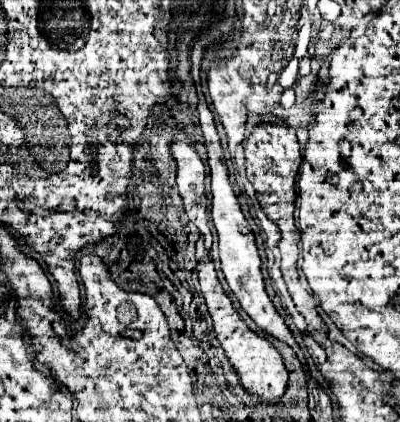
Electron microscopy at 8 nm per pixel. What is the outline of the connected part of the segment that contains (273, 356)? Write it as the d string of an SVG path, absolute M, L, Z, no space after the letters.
M201 237L197 241L197 273L199 273L201 293L203 293L205 303L209 307L209 315L213 317L217 339L219 339L229 363L233 365L235 373L239 375L241 387L245 391L257 395L259 403L267 403L267 405L277 403L283 397L285 389L287 389L287 369L283 365L283 359L281 359L279 351L265 337L251 331L247 327L247 323L239 317L239 313L235 311L231 299L225 295L225 291L223 291L219 279L217 279L217 273L213 269L213 261L209 257L209 251L203 247Z

